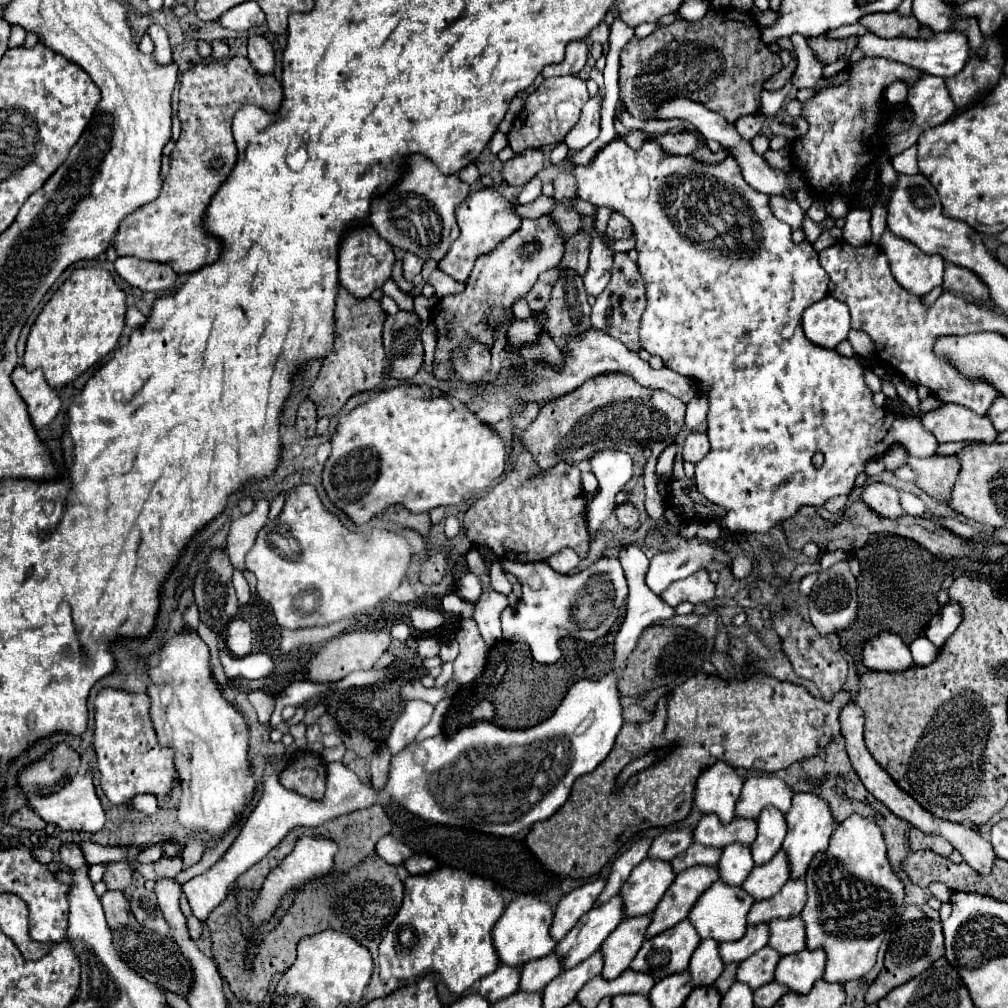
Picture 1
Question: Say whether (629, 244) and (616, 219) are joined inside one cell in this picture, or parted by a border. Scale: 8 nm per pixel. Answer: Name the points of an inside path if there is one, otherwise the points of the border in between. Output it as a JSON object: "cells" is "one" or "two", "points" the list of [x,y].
{"cells":"two","points":[[607,235],[610,239],[614,241],[627,240],[631,237]]}

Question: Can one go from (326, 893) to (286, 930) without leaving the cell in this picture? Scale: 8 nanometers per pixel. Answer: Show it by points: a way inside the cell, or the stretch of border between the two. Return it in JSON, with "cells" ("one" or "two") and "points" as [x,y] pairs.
{"cells":"one","points":[[307,917]]}

